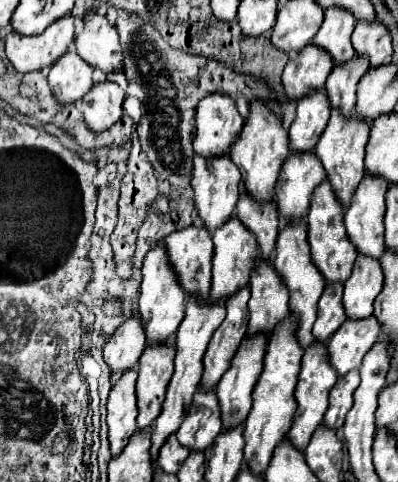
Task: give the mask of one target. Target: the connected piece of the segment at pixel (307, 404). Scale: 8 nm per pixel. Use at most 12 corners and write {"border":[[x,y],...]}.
{"border":[[325,346],[301,358],[291,446],[303,452],[337,378]]}

